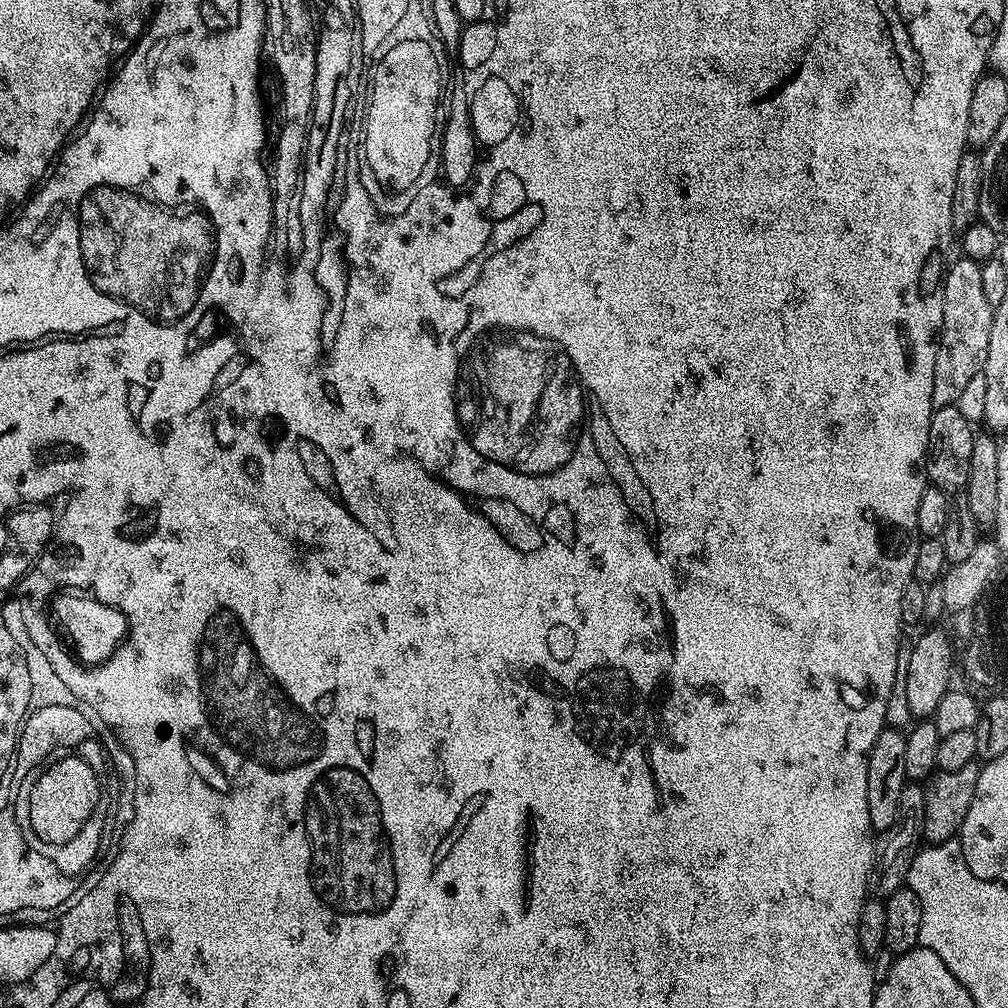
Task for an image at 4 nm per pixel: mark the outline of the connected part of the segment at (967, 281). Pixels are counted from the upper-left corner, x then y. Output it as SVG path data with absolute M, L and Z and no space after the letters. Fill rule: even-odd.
M959 258L947 265L942 281L944 305L942 306L942 326L936 345L934 362L934 394L932 402L936 408L955 404L958 394L974 378L974 374L984 371L986 350L990 350L990 326L994 309L986 302L982 287L982 270L975 260Z

